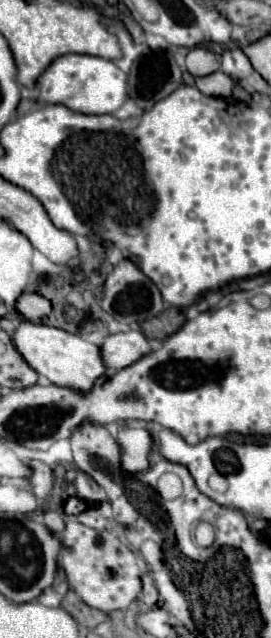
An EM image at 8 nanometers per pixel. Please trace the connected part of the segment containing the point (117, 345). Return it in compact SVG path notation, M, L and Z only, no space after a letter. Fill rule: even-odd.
M141 330L111 334L101 346L101 356L109 372L119 372L147 354L151 354L151 346Z

